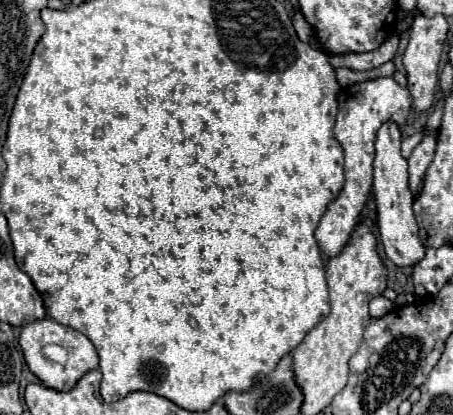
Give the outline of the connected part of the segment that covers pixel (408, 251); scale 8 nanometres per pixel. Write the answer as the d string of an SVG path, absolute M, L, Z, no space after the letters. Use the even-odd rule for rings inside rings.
M387 121L377 131L375 139L375 201L377 201L377 225L379 225L379 239L385 247L387 257L397 267L415 265L423 259L425 247L419 239L419 227L413 215L413 195L407 187L407 159L401 155L401 131L399 125L393 121Z

